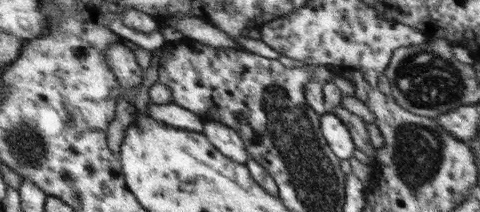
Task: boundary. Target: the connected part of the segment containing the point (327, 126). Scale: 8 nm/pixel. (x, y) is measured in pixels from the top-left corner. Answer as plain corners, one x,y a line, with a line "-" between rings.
326,112
320,116
320,127
322,136
325,137
325,141
328,142
334,155
340,160
350,159
355,147
349,129
342,124
342,120
338,120
338,116

